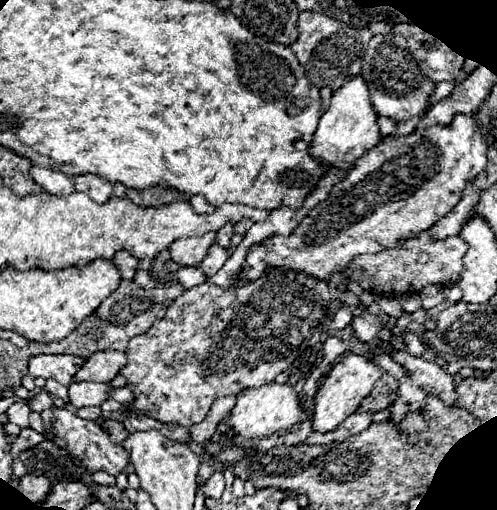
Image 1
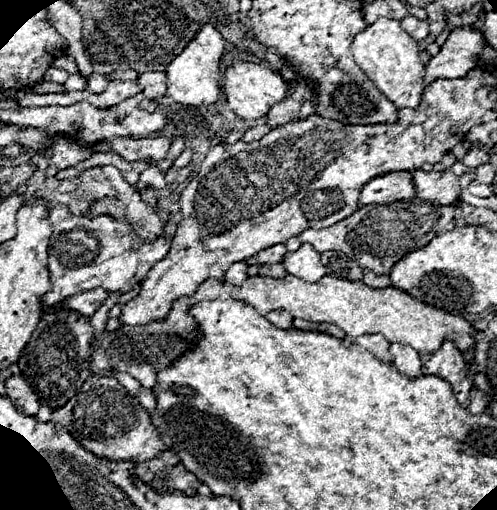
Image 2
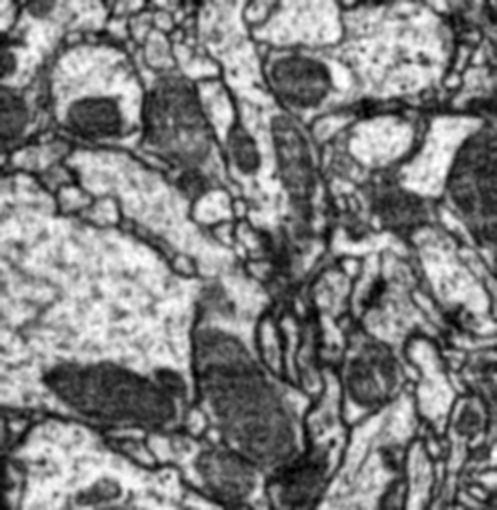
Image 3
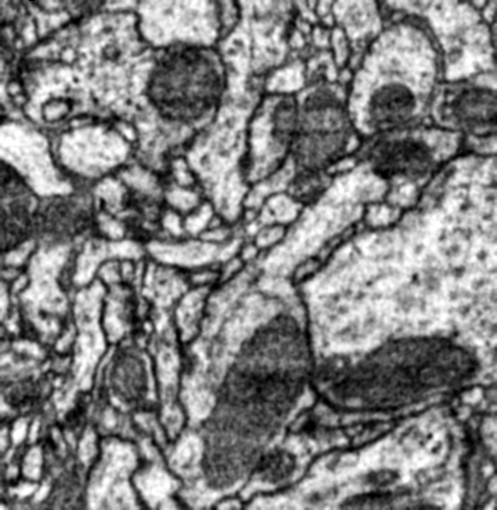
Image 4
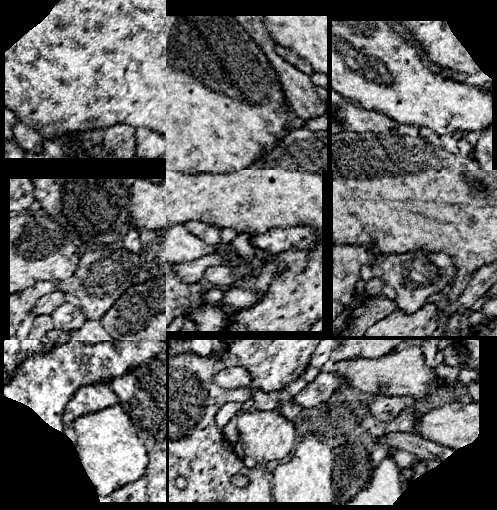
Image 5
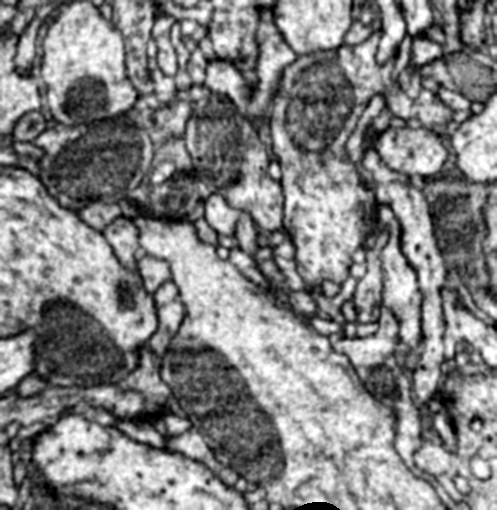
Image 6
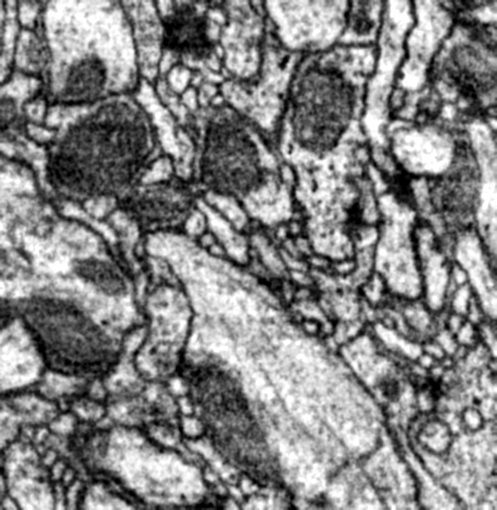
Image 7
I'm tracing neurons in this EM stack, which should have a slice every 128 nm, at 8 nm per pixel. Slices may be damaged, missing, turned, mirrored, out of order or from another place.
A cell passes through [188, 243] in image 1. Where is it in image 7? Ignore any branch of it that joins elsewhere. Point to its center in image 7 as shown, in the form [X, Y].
[227, 206]

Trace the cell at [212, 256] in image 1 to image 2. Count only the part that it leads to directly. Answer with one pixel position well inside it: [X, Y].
[272, 254]

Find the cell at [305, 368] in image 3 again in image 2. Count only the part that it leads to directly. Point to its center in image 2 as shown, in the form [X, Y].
[85, 303]

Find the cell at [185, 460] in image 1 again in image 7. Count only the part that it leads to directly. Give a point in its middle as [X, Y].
[310, 12]

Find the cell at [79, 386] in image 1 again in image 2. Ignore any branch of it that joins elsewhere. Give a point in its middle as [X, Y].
[472, 157]

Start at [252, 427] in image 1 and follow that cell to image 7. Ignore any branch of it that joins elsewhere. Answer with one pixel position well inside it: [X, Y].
[427, 150]

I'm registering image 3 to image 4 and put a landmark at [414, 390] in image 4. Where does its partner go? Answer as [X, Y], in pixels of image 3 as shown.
[86, 402]

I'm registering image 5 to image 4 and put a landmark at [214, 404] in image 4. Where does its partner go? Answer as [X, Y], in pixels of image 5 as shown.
[383, 180]

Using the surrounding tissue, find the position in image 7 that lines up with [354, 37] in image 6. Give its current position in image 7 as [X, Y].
[352, 33]

